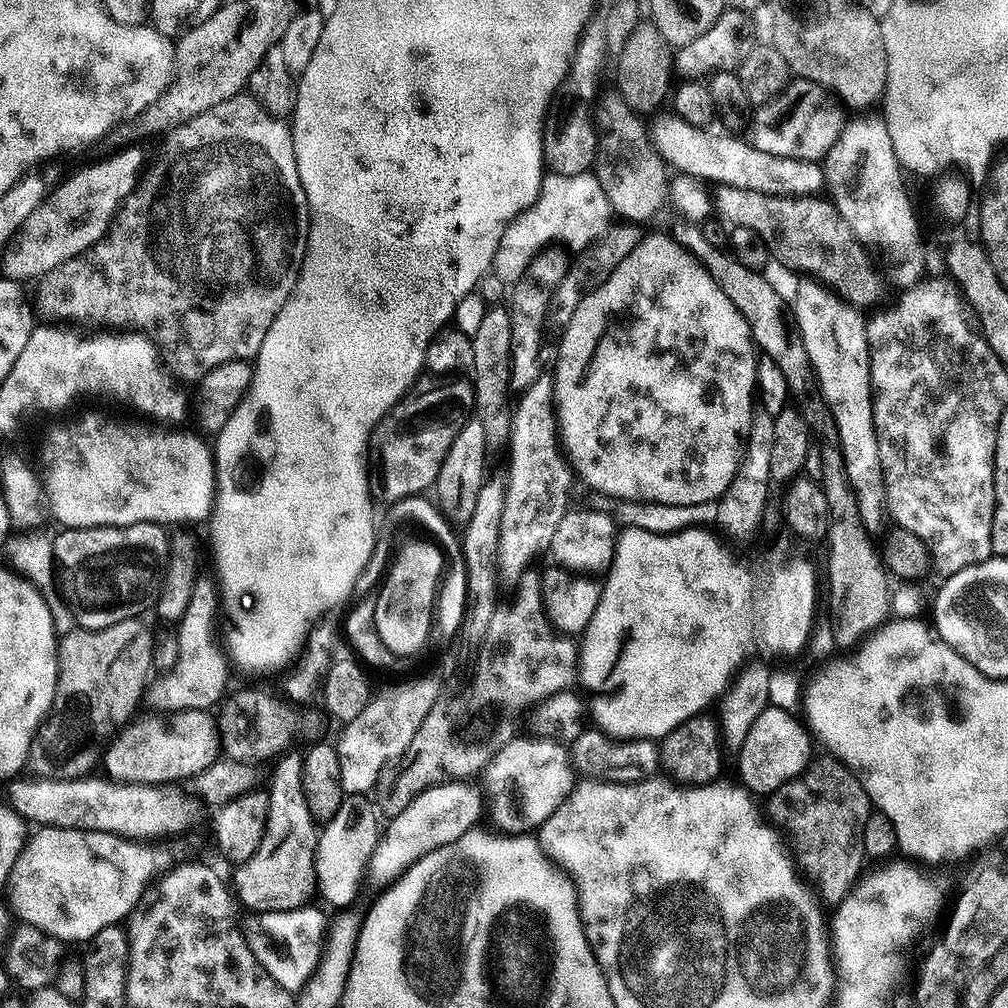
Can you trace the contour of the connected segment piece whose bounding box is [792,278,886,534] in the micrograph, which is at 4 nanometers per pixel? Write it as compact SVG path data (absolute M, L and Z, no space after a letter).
M812 278L801 280L804 281L796 288L796 305L792 308L796 315L796 328L800 331L797 332L798 339L806 346L815 387L820 387L819 399L827 404L836 427L835 443L844 458L848 483L856 493L858 519L865 533L879 533L885 527L886 505L878 479L880 459L876 433L872 431L872 380L866 320L861 309L853 308L825 285Z

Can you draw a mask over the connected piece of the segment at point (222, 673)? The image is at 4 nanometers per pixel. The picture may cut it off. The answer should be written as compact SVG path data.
M197 579L192 597L174 635L177 640L177 664L171 671L157 675L146 692L147 703L152 703L160 714L175 714L190 710L212 710L225 699L230 661L225 649L216 645L216 612L218 616L218 588L211 579Z

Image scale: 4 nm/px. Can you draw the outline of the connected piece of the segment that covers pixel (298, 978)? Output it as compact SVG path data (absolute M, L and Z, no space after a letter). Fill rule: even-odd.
M305 906L285 912L258 912L249 915L249 920L243 921L242 924L246 942L250 946L250 950L254 950L254 958L258 958L258 962L264 967L266 974L270 974L270 978L274 978L274 982L278 982L278 986L282 986L287 992L293 994L299 993L303 988L305 982L314 974L320 957L324 955L326 916L324 920L323 914L312 907Z

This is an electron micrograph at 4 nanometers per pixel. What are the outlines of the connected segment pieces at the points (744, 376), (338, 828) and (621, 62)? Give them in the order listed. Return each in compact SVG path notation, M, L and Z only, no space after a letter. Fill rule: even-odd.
M645 235L633 246L630 254L617 260L616 267L601 280L604 281L593 292L583 293L585 296L569 314L564 333L560 336L560 357L556 360L556 369L550 372L558 439L573 473L579 483L581 480L586 487L616 500L645 500L648 504L669 504L672 508L692 508L695 504L711 505L719 501L730 482L734 482L734 474L738 474L754 411L758 349L747 318L730 302L730 298L726 298L726 294L722 294L703 264L671 235Z
M364 798L342 799L334 818L326 821L323 827L319 829L316 838L316 857L314 858L316 892L326 903L333 904L333 909L336 910L342 910L351 905L348 903L355 898L356 891L360 888L360 879L362 881L365 879L372 851L376 848L376 844L380 841L382 835L381 825L376 825L377 813L374 811L373 805L369 801L368 805L366 801L367 799Z
M640 23L634 30L634 34L630 36L630 42L626 42L626 46L618 53L615 60L617 84L615 87L632 112L636 114L655 113L661 107L659 104L669 99L670 89L673 87L674 52L662 38L655 24Z

